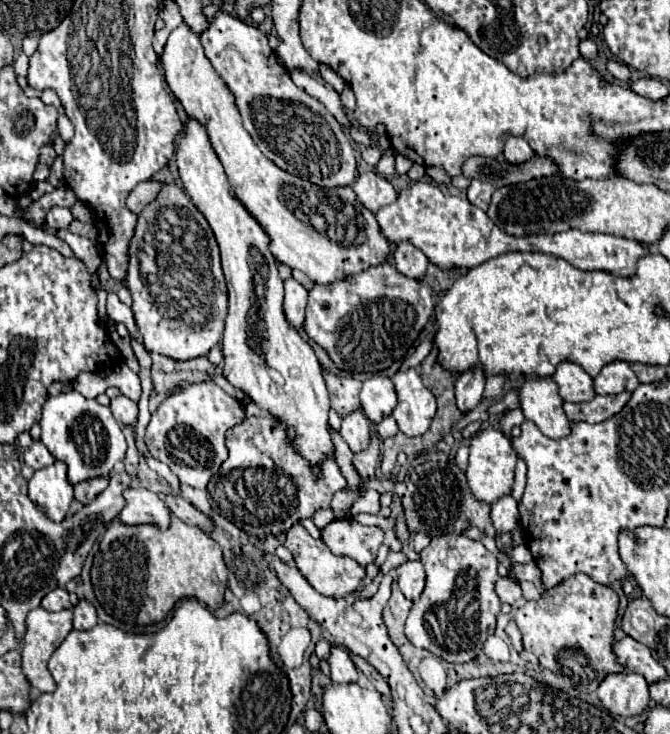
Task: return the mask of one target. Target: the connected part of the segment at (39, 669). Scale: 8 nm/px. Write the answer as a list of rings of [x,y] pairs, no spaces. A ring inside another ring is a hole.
[[[42,607],[34,609],[28,613],[26,617],[26,635],[24,635],[24,641],[22,641],[22,671],[24,675],[28,677],[30,685],[36,687],[38,691],[54,691],[56,689],[56,681],[54,677],[50,675],[48,671],[48,659],[50,655],[54,653],[54,649],[66,639],[66,635],[72,631],[72,611],[70,609],[64,609],[64,611],[58,611],[58,613],[50,613]]]

